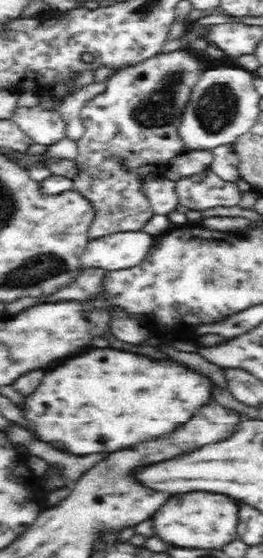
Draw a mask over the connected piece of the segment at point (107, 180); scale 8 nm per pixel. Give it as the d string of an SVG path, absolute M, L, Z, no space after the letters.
M190 48L156 55L110 76L96 96L84 104L80 116L85 131L82 138L77 140L77 154L73 159L76 171L72 180L73 190L82 195L93 208L94 218L88 229L88 242L116 232L140 231L154 216L151 199L143 191L146 186L144 178L148 178L150 174L166 172L168 162L187 151L186 142L182 134L179 134L179 126L182 124L192 88L198 84L201 74L211 66L207 58L196 55Z

